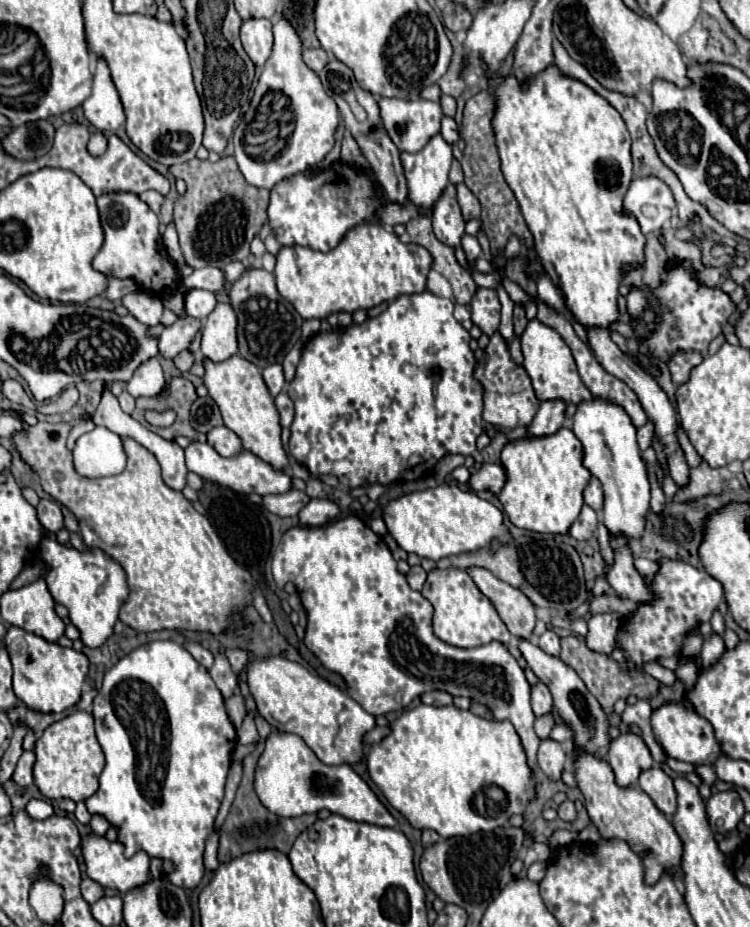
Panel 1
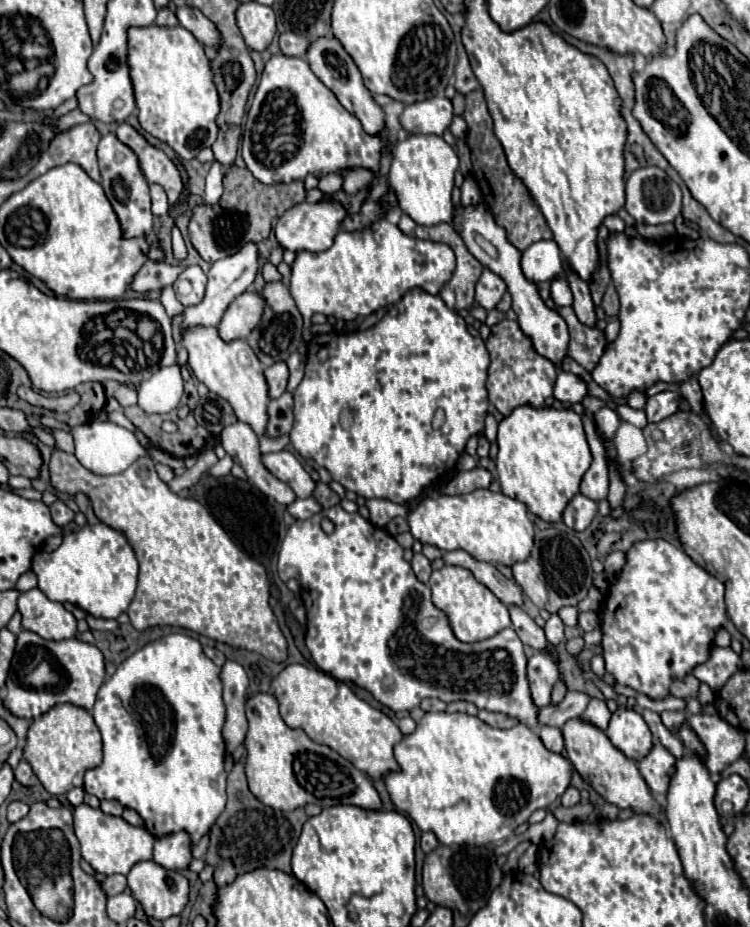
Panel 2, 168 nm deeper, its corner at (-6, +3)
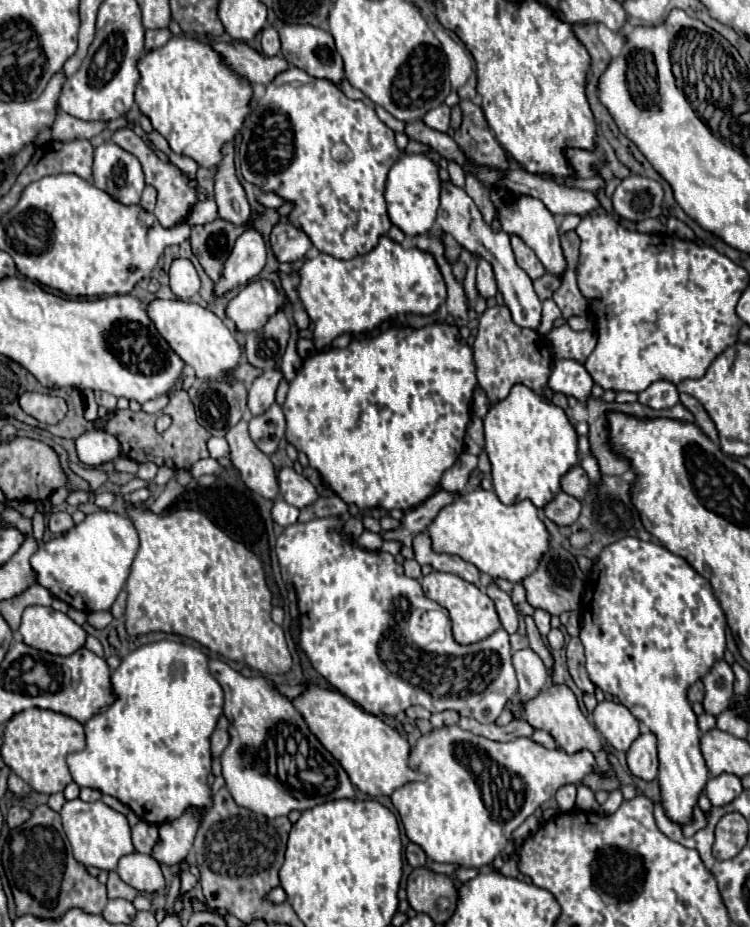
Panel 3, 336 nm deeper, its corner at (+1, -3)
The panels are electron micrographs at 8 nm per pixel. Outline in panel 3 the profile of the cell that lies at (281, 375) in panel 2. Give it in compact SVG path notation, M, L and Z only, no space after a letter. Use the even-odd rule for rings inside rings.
M264 371L254 379L248 391L248 409L252 415L262 415L274 403L274 393L282 378L280 371Z

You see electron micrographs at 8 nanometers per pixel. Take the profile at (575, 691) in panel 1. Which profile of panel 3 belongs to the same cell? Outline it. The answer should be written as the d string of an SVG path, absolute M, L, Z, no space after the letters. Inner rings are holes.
M490 583L490 585L486 587L486 595L494 601L502 627L504 627L508 633L516 633L516 629L518 629L518 613L516 613L516 609L514 609L514 605L512 605L510 595L504 593L496 583Z

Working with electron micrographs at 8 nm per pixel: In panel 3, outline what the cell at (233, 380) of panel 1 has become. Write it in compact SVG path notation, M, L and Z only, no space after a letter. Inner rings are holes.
M152 299L146 305L146 313L156 325L158 333L168 341L168 345L182 357L188 367L196 371L198 379L232 381L226 371L234 369L240 363L242 351L234 333L210 309L180 299Z

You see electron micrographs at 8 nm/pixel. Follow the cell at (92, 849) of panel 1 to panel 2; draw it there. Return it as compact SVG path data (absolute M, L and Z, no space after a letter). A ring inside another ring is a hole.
M79 805L73 811L75 817L75 835L81 843L83 859L101 875L127 875L137 863L149 861L153 857L155 837L143 829L125 823L121 817L111 817L101 813L101 809L91 809L89 805Z

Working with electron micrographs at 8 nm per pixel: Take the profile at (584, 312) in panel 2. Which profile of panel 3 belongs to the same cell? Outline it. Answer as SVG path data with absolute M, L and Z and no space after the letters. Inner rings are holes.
M516 195L512 201L506 201L504 207L500 207L500 221L502 229L508 235L520 237L536 253L536 257L544 263L546 271L554 275L562 275L566 271L566 261L562 259L562 249L560 249L558 221L554 219L554 215L550 215L550 211L540 199L534 199L530 195Z

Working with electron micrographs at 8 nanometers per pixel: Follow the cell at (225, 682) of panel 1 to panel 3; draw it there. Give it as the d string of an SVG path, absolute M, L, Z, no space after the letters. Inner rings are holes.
M222 715L210 739L212 757L219 758L229 741L228 719Z

